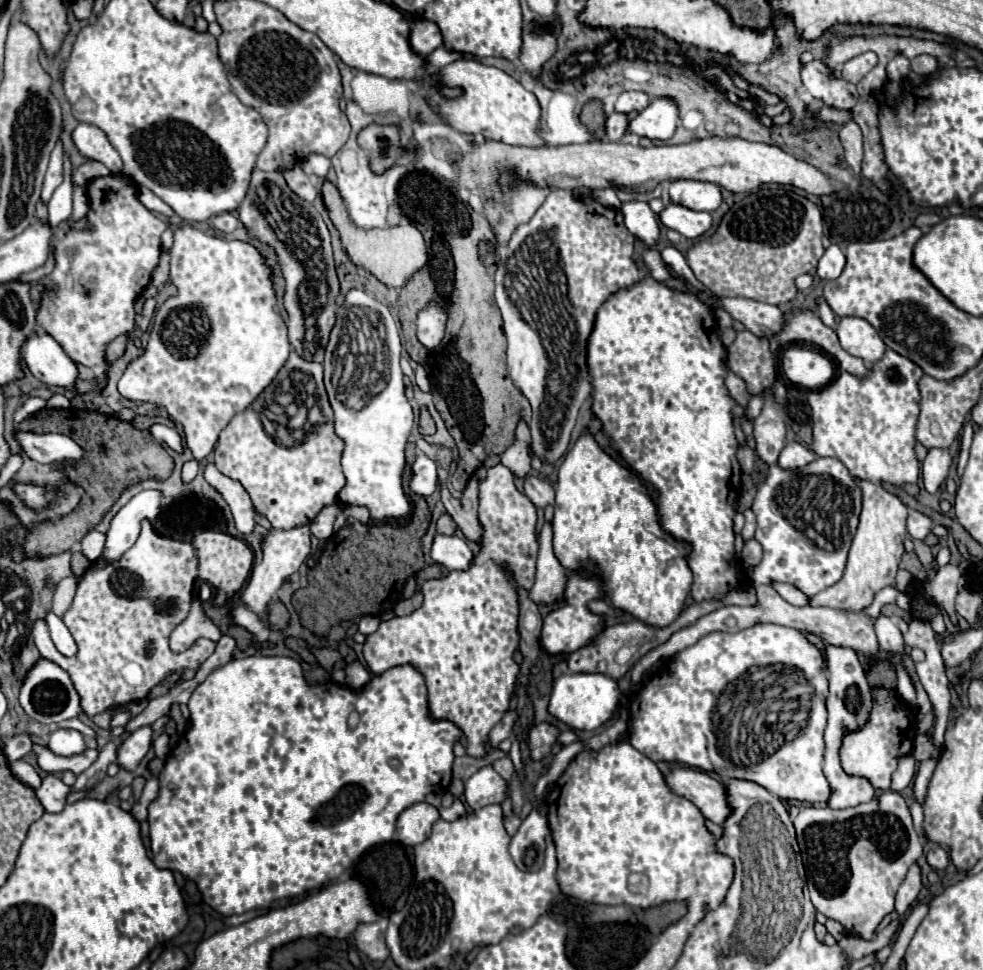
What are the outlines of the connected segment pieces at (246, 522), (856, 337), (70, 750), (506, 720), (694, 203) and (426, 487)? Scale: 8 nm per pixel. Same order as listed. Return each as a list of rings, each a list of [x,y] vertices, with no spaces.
[[[208,464],[208,466],[206,466],[204,478],[206,478],[208,484],[214,486],[214,488],[224,496],[224,500],[230,504],[230,510],[232,510],[232,516],[234,516],[234,522],[236,522],[238,532],[250,534],[252,528],[254,528],[256,510],[254,510],[254,506],[252,506],[252,500],[250,500],[248,492],[244,490],[244,486],[242,486],[240,482],[234,482],[232,478],[224,476],[222,472],[218,472],[218,468],[216,468],[214,464]]]
[[[858,316],[840,318],[836,334],[846,352],[866,360],[868,364],[878,362],[886,350],[886,344],[882,342],[882,338],[874,330],[874,326]]]
[[[58,728],[50,734],[48,748],[58,756],[74,756],[74,754],[84,752],[86,744],[84,744],[84,738],[80,732]]]
[[[506,712],[506,716],[500,720],[500,724],[496,724],[490,734],[488,734],[488,744],[492,748],[498,748],[498,744],[502,740],[506,740],[510,734],[512,734],[512,724],[516,720],[516,712]]]
[[[672,180],[670,182],[670,200],[686,204],[686,208],[712,212],[720,206],[720,188],[712,182],[700,180]]]
[[[422,452],[416,454],[412,464],[412,478],[410,478],[410,492],[418,496],[430,496],[438,488],[438,474],[436,464]]]

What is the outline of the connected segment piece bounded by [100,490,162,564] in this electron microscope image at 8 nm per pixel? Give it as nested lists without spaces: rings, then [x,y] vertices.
[[[144,490],[138,496],[134,496],[110,522],[110,528],[106,532],[106,544],[102,550],[100,560],[106,564],[118,562],[124,552],[132,548],[140,534],[140,520],[148,518],[154,520],[162,512],[160,504],[160,492],[156,490]]]

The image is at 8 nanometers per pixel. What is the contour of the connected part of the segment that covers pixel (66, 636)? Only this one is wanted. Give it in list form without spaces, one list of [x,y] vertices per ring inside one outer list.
[[[50,612],[46,616],[46,624],[50,628],[50,636],[52,636],[52,642],[58,648],[58,652],[64,654],[64,656],[74,656],[76,654],[76,644],[74,644],[74,638],[70,636],[68,628],[64,626],[64,622],[54,612]]]

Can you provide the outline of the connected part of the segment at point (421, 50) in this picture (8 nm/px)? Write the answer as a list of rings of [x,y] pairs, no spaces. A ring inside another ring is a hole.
[[[418,20],[412,24],[410,28],[410,36],[408,36],[410,48],[420,54],[426,56],[432,50],[436,50],[438,46],[442,46],[442,36],[438,32],[438,26],[428,22],[428,20]]]

